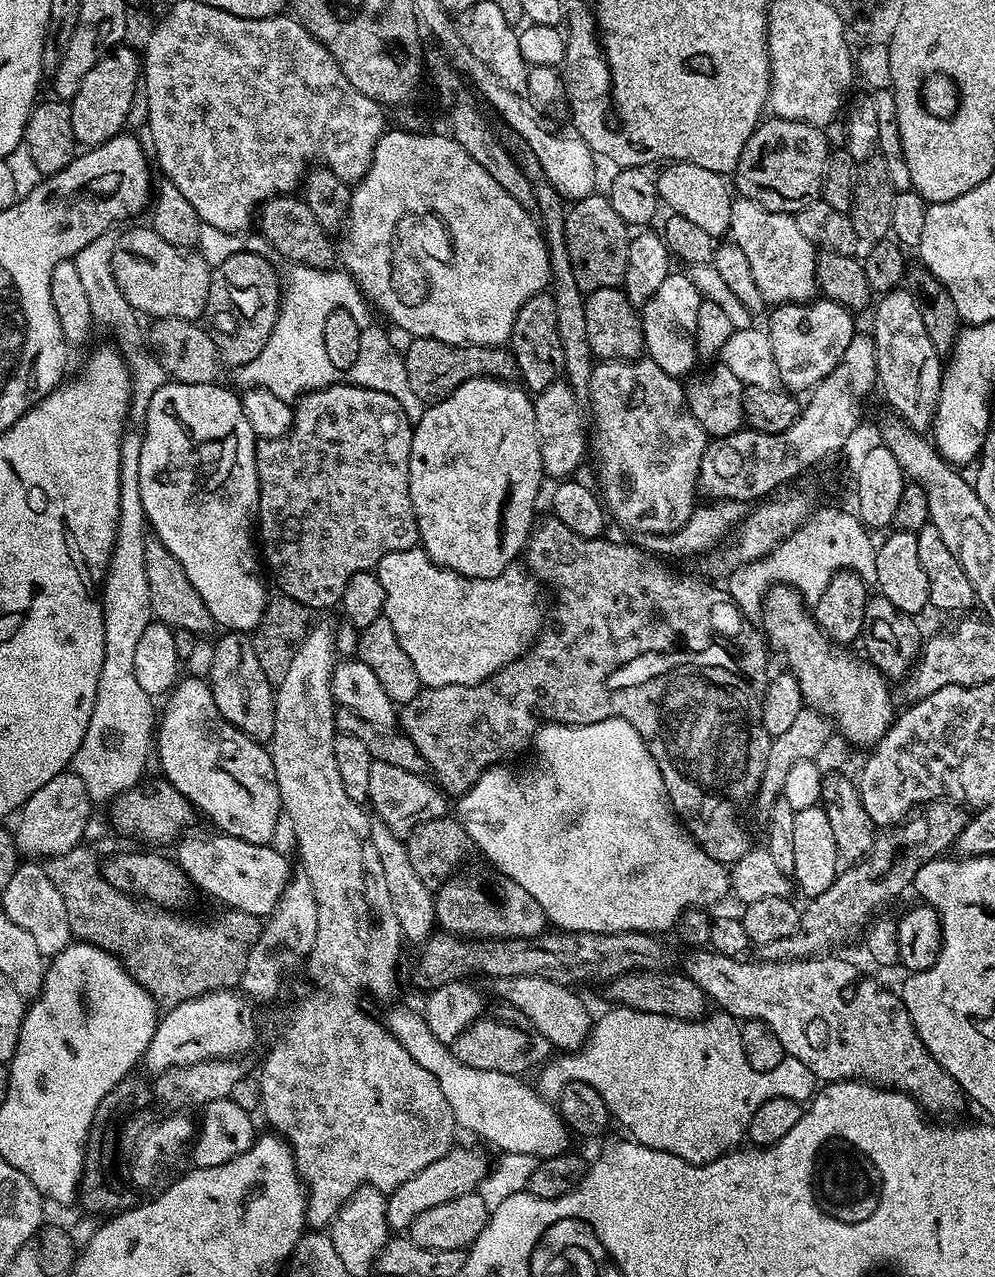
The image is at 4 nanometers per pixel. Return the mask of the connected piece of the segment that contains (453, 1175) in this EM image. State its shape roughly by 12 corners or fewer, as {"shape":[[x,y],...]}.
{"shape":[[454,1146],[387,1193],[392,1230],[475,1192],[490,1160]]}

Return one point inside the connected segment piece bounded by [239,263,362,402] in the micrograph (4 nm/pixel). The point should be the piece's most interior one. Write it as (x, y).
(296, 359)

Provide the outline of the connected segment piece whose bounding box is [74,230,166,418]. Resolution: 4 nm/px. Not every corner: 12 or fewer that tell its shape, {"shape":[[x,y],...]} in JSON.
{"shape":[[117,233],[74,261],[93,321],[116,335],[132,373],[133,417],[148,413],[166,373],[112,273]]}

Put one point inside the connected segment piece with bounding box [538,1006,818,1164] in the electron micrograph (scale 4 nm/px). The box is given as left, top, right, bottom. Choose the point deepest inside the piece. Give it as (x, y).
(685, 1087)

